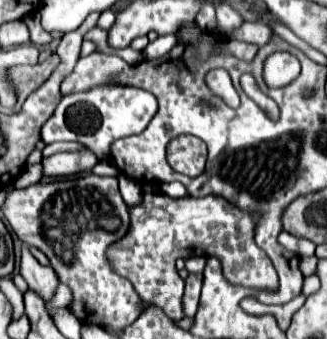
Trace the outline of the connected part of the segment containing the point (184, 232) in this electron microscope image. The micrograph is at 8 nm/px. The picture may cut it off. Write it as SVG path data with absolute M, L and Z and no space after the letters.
M163 193L143 195L143 203L129 207L129 233L109 247L107 255L113 269L135 285L135 291L145 303L161 307L171 319L185 317L183 294L185 281L175 271L175 259L193 255L217 255L223 263L223 273L231 283L245 287L277 287L277 272L265 252L254 241L255 221L249 213L239 211L223 197L185 197L171 199Z

